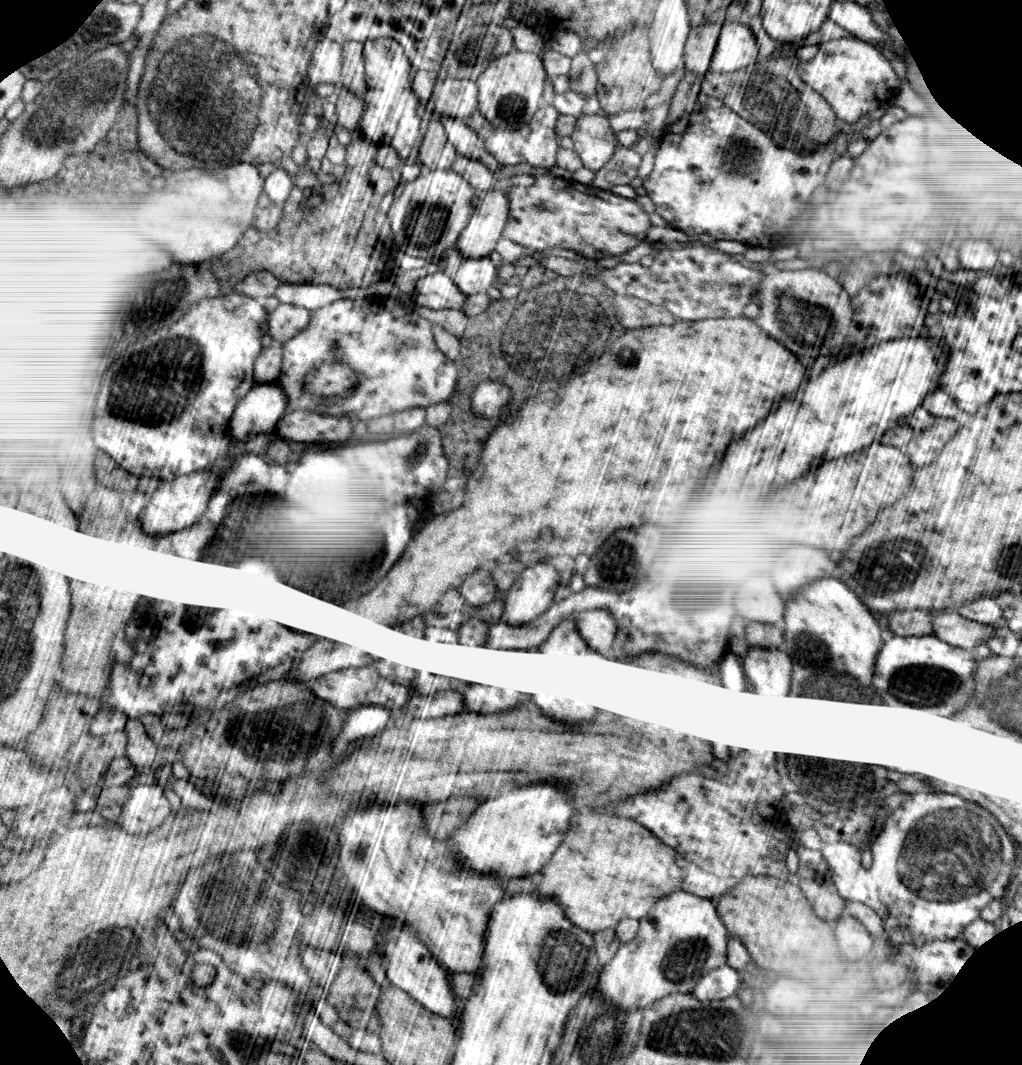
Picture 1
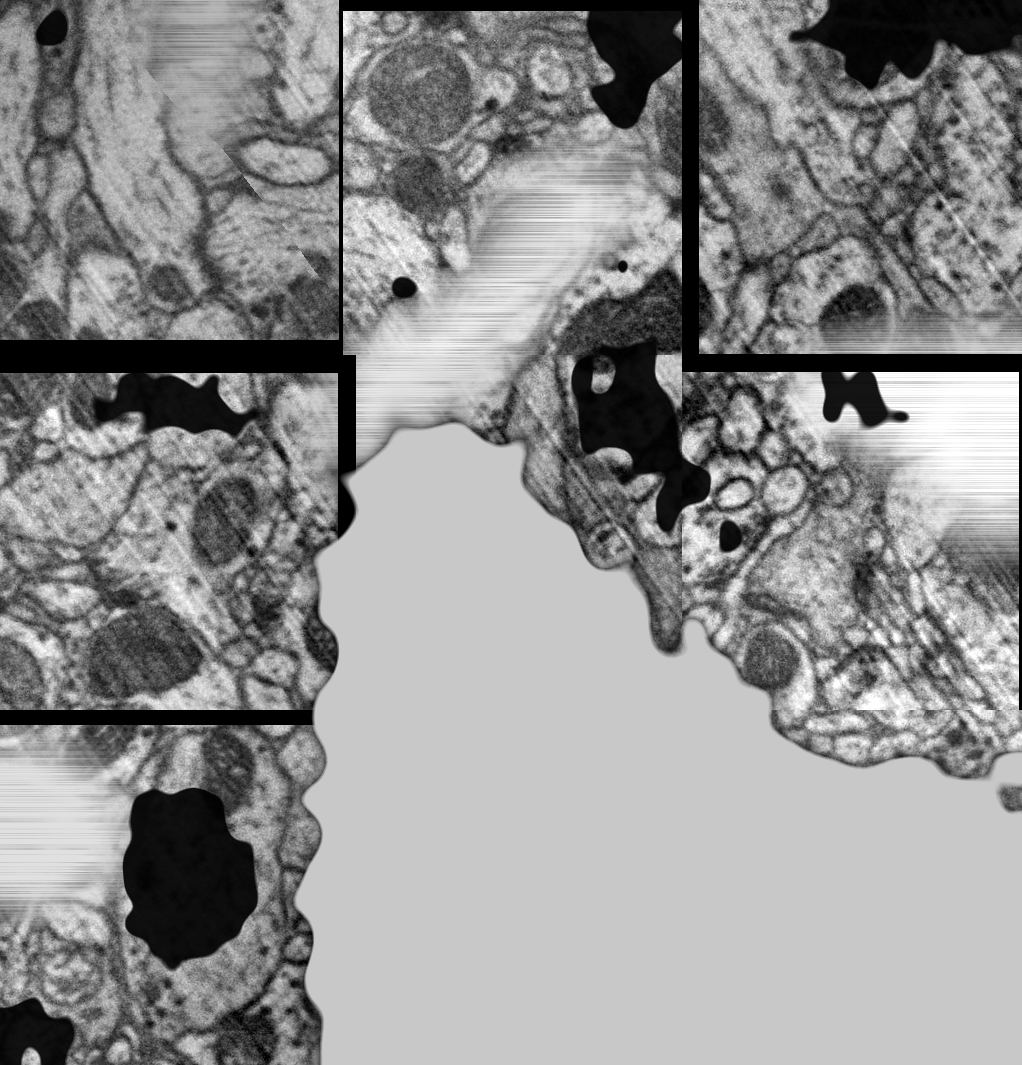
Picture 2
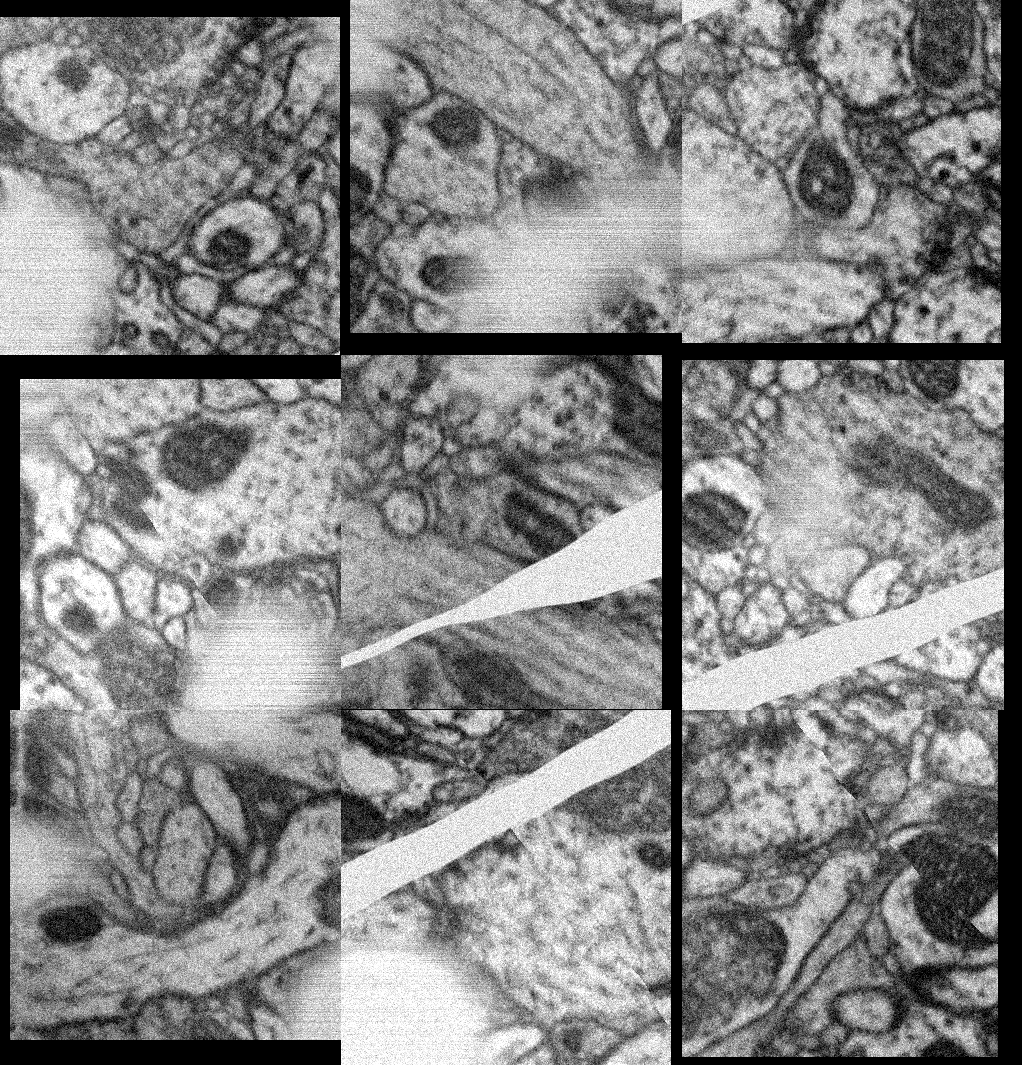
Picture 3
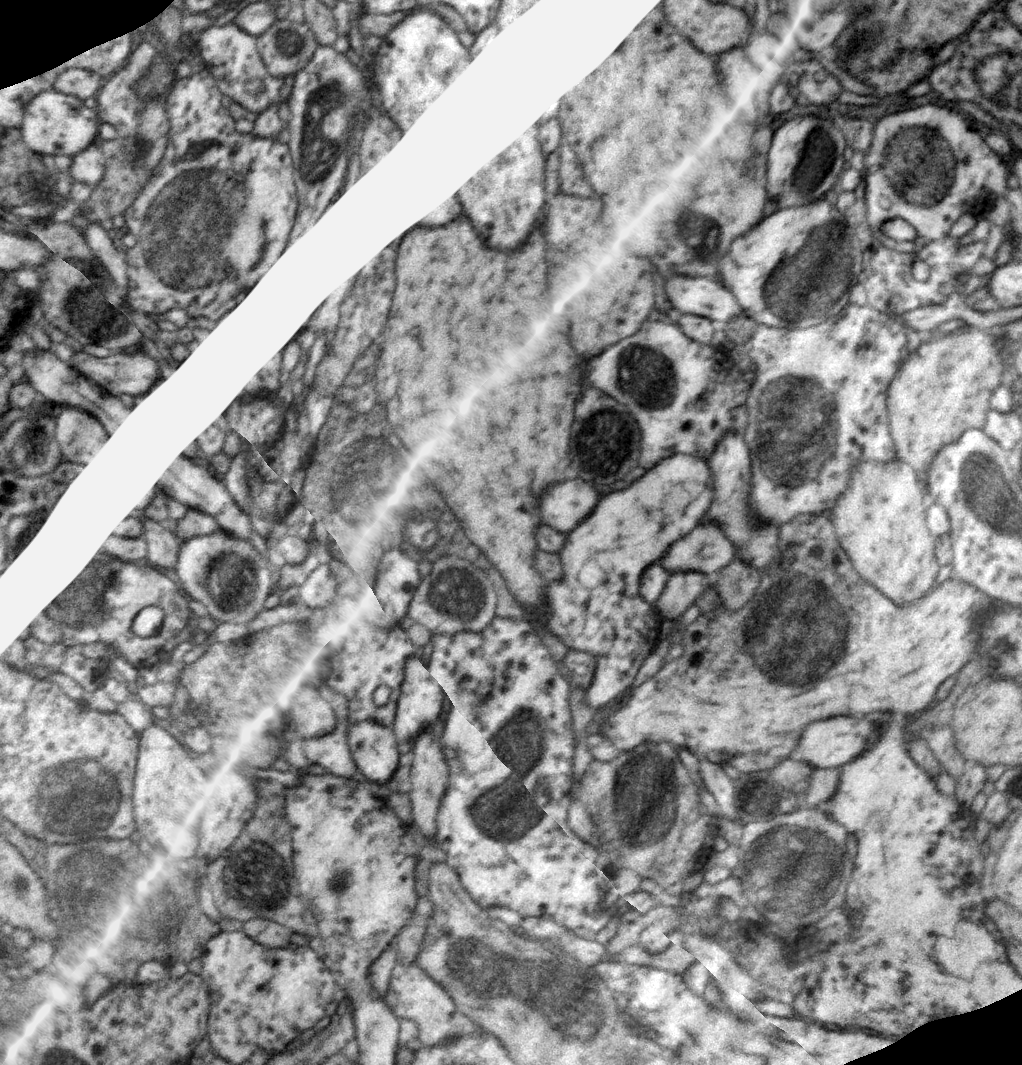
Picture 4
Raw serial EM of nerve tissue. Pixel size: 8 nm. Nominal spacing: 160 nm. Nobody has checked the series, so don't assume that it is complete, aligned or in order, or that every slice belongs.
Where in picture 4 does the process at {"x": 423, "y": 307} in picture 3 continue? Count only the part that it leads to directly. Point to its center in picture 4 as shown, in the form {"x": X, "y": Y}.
{"x": 1005, "y": 425}

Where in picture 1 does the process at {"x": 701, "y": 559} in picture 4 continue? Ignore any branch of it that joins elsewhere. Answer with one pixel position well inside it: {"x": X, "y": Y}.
{"x": 481, "y": 696}

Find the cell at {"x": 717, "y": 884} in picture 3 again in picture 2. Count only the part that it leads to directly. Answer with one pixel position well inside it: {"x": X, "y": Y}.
{"x": 900, "y": 128}

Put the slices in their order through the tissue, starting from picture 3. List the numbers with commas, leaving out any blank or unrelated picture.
3, 1, 2, 4

